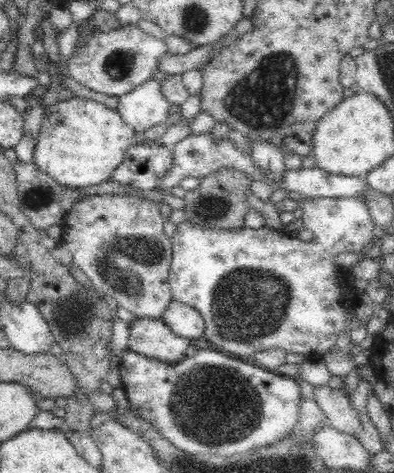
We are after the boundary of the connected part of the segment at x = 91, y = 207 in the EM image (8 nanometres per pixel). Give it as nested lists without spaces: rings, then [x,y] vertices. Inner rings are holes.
[[[130,193],[88,195],[76,201],[59,223],[61,238],[50,252],[62,265],[75,265],[88,276],[96,291],[106,294],[118,303],[118,307],[128,310],[136,318],[162,319],[164,311],[173,301],[169,285],[173,245],[162,230],[164,221],[160,204],[152,200]]]

